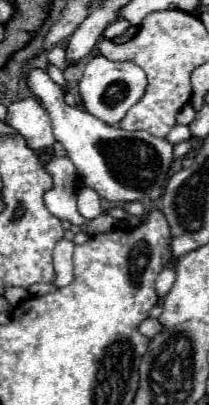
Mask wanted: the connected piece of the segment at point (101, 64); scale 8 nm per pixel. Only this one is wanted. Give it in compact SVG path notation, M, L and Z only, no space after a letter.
M95 56L85 66L83 78L79 82L79 94L87 112L97 116L107 124L119 124L125 118L127 110L143 96L147 86L145 72L133 62L111 62L105 56Z

